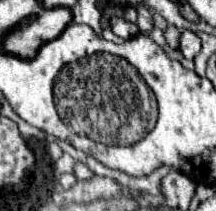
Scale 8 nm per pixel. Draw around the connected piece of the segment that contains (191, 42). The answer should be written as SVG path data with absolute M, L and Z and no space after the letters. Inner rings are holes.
M182 30L182 34L180 34L180 48L178 50L182 52L184 58L192 60L200 52L198 36L194 32L190 32L190 30Z

